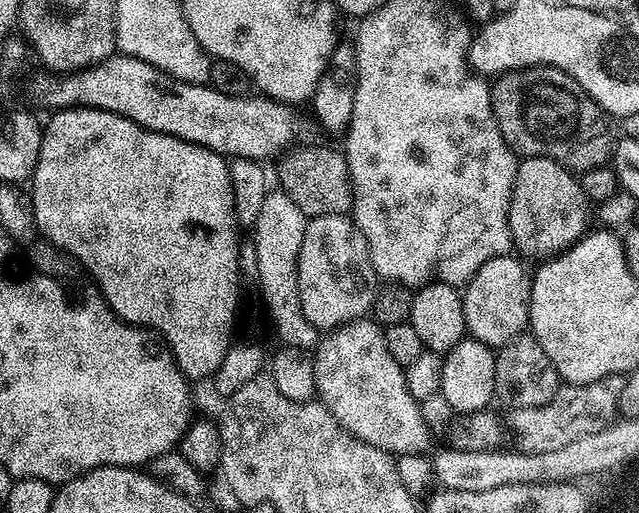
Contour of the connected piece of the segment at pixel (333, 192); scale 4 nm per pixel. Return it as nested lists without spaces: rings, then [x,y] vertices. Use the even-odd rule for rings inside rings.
[[[305,146],[301,150],[297,148],[284,153],[279,164],[278,185],[287,191],[293,204],[297,204],[297,208],[301,208],[301,212],[308,218],[316,218],[322,214],[347,214],[354,207],[355,185],[351,182],[347,155],[342,149],[334,150],[331,146]]]

